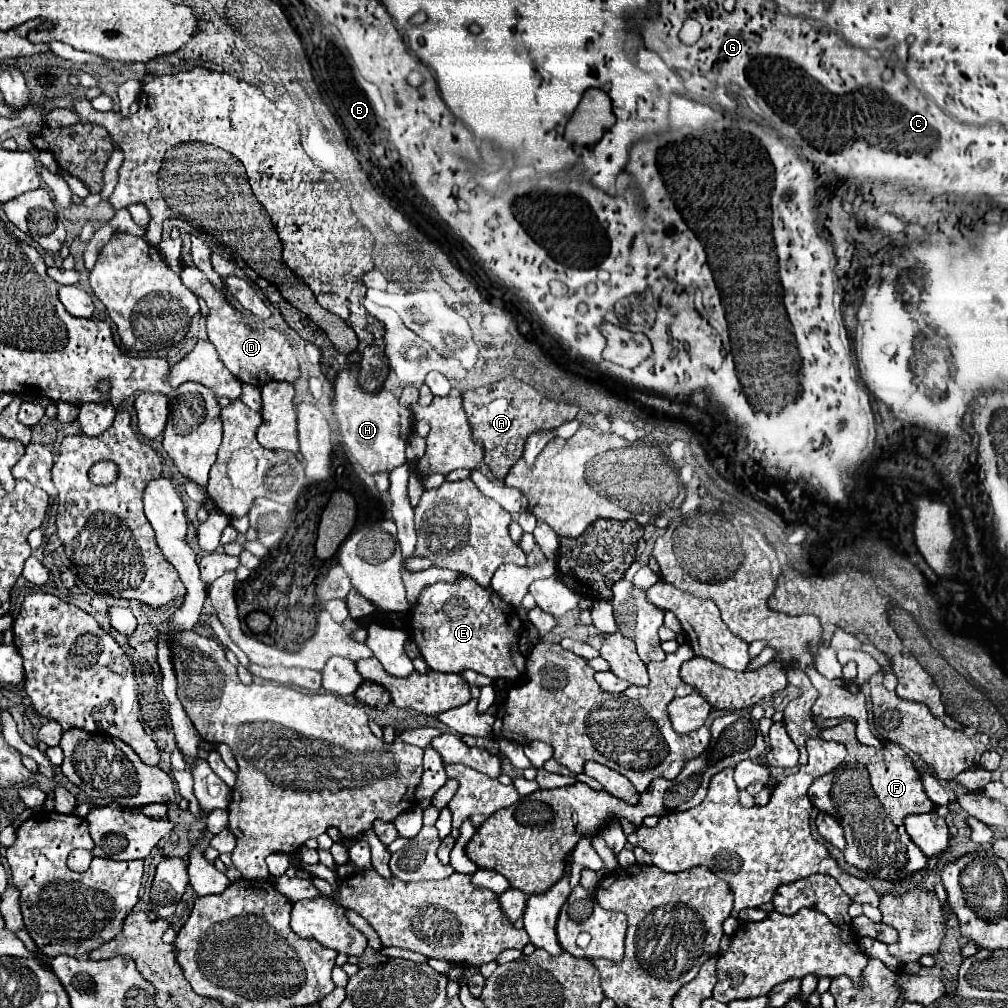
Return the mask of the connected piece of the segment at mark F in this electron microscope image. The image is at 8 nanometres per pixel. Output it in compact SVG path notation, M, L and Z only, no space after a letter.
M789 668L787 678L789 684L801 688L801 696L787 704L783 716L783 724L801 752L799 764L805 764L805 740L809 738L837 740L845 744L849 752L849 756L837 770L827 772L809 786L809 798L813 806L821 812L833 814L833 818L837 818L845 830L845 860L861 870L867 870L891 882L901 880L901 876L909 876L917 870L923 870L927 866L927 856L909 840L909 834L903 826L903 818L909 814L931 812L933 802L925 792L921 776L915 770L909 754L893 742L887 742L883 748L871 748L861 744L855 736L853 720L843 720L835 728L817 728L809 708L815 700L807 698L815 696L815 686L811 684L809 676L799 668Z

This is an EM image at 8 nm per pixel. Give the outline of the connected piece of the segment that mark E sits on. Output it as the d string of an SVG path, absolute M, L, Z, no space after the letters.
M461 574L461 578L457 578L453 584L437 582L437 584L425 588L421 592L419 602L413 608L413 624L411 626L413 626L411 638L413 638L413 642L417 642L421 656L431 670L451 672L451 674L461 674L463 670L475 670L493 680L497 680L497 678L515 680L521 676L519 670L515 668L511 652L513 652L513 646L519 642L523 622L513 606L509 606L497 594L493 594L491 586L483 588L471 576Z

